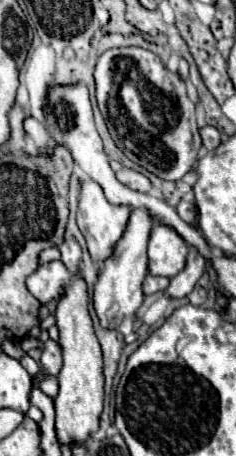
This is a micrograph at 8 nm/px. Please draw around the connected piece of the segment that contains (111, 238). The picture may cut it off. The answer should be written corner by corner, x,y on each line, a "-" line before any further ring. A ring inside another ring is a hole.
93,180
81,184
77,224
87,240
87,248
95,264
101,264
103,260
107,260
107,256
111,256
111,248
115,248
115,244
119,242
119,236
123,236
123,224
127,224
127,216
131,216
131,208
109,204
99,184
95,184

